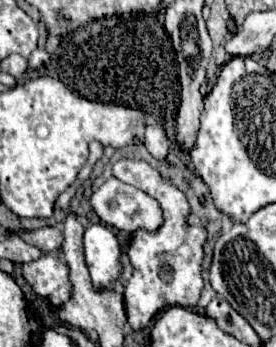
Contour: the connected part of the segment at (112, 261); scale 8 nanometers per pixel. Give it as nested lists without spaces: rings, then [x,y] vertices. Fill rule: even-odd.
[[[91,224],[85,230],[85,260],[95,290],[107,288],[115,282],[123,270],[121,246],[111,228],[103,224]]]

